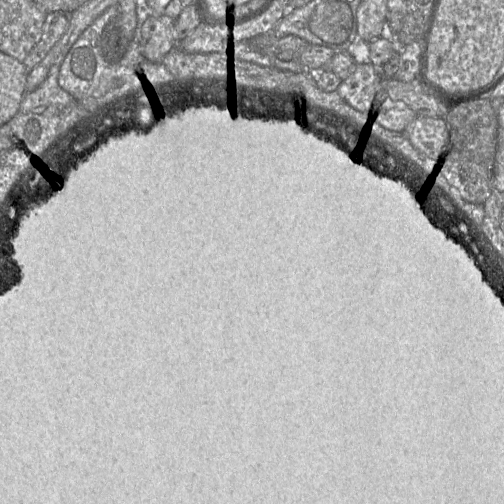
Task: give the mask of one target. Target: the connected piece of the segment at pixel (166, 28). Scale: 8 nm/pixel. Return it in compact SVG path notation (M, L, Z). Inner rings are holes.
M143 9L139 25L139 45L143 55L152 62L163 62L164 56L177 45L175 19L155 15Z

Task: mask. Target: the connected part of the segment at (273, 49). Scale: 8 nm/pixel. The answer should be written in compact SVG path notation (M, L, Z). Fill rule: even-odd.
M272 29L252 37L247 43L265 53L271 60L271 65L292 72L305 70L300 62L300 55L309 43L298 36L287 35L279 38Z

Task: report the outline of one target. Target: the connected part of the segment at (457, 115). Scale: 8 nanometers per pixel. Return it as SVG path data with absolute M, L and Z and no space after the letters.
M482 98L448 110L445 120L449 127L450 143L439 159L440 170L464 200L483 204L493 191L493 167L498 137L497 112L490 99Z

